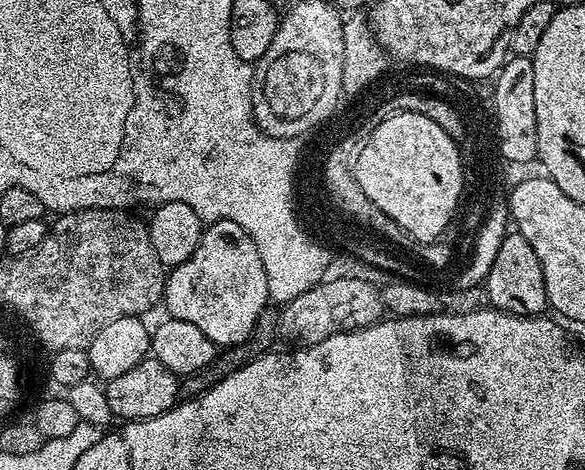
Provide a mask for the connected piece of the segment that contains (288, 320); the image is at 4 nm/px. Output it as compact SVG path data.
M353 275L332 277L317 283L307 293L299 293L290 303L284 304L279 311L279 331L291 342L301 347L310 347L319 341L327 341L327 337L335 337L339 333L358 331L379 323L383 318L381 292L378 284L368 283L365 279L356 279Z

